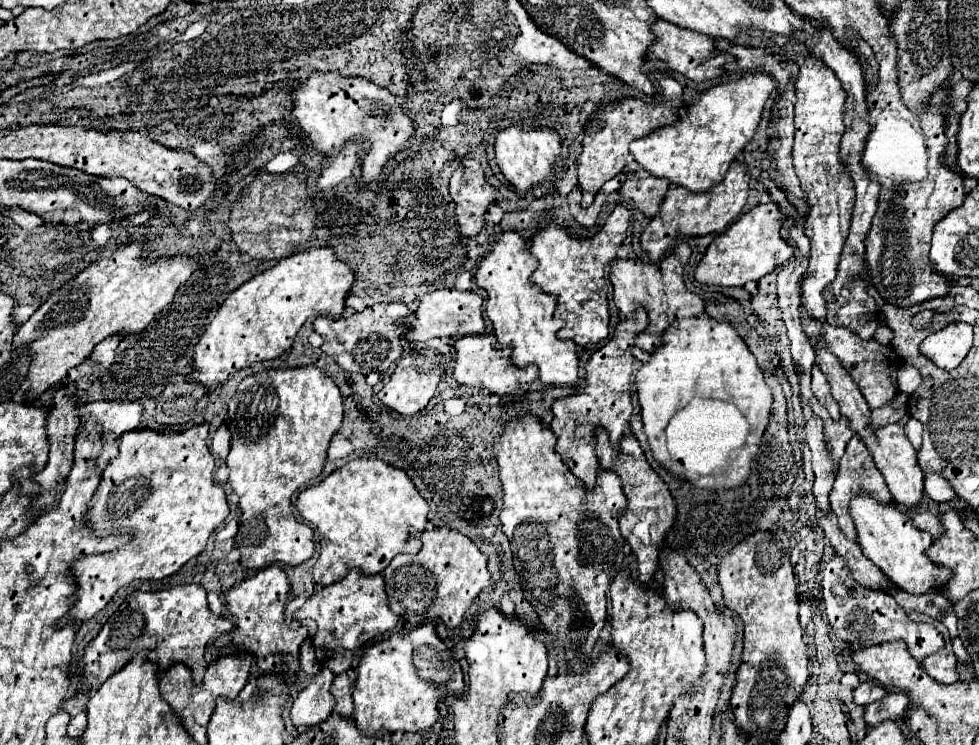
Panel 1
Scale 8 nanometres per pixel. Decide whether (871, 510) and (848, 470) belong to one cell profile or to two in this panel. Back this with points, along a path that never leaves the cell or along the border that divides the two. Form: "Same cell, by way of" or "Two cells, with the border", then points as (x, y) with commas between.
Two cells, with the border (858, 535), (849, 509), (851, 501), (855, 497), (865, 493), (865, 495), (874, 497), (874, 500), (883, 505), (894, 502)

